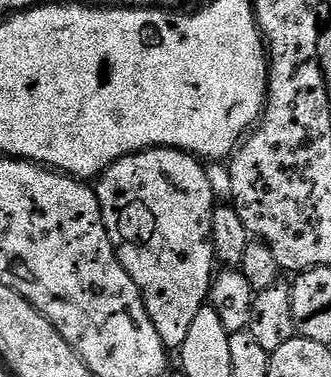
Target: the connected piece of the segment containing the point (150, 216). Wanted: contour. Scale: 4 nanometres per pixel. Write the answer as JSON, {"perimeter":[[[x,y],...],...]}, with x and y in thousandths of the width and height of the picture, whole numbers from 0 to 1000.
{"perimeter":[[[441,395],[432,406],[396,406],[390,416],[372,416],[347,427],[329,448],[317,448],[302,462],[284,491],[290,525],[308,560],[314,607],[332,623],[338,653],[369,698],[369,708],[393,729],[393,740],[405,740],[405,751],[429,782],[441,825],[465,857],[465,878],[477,878],[477,899],[489,899],[495,923],[511,931],[541,931],[550,910],[562,910],[574,865],[586,859],[586,846],[595,841],[598,825],[610,825],[610,814],[631,796],[640,772],[640,740],[647,732],[647,711],[640,714],[640,703],[647,706],[647,674],[640,668],[640,565],[656,549],[659,525],[653,525],[650,507],[640,504],[640,480],[628,472],[628,459],[613,443],[619,446],[577,406],[556,406],[544,395]]]}

